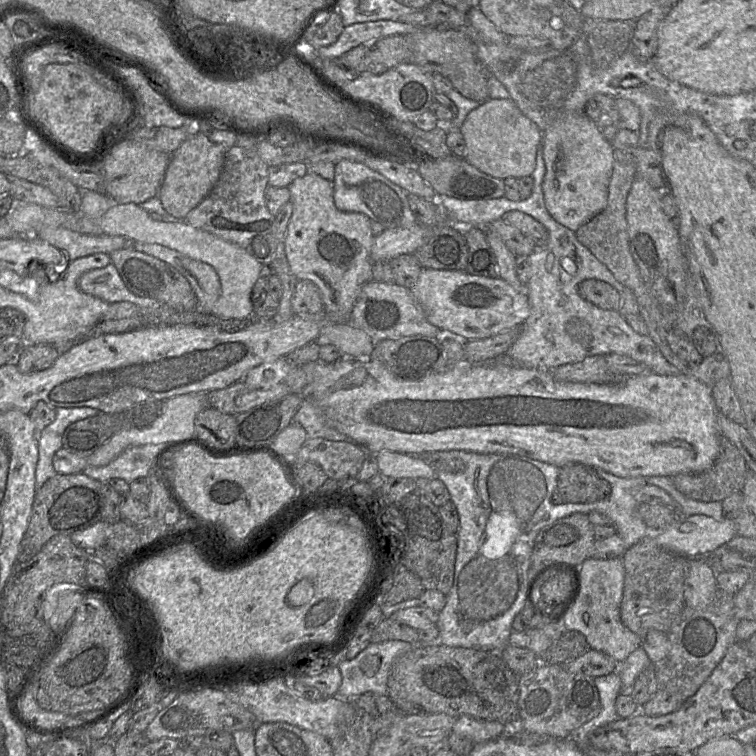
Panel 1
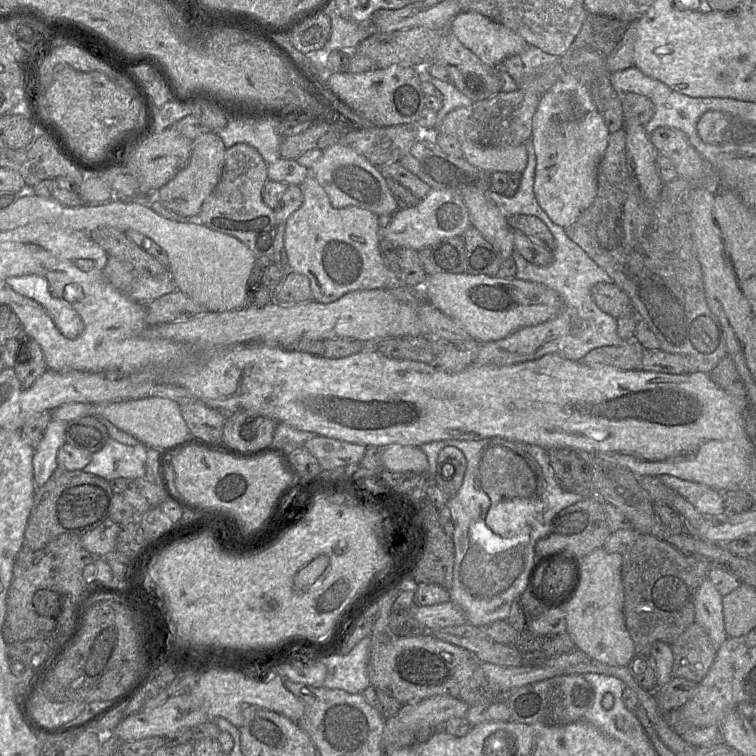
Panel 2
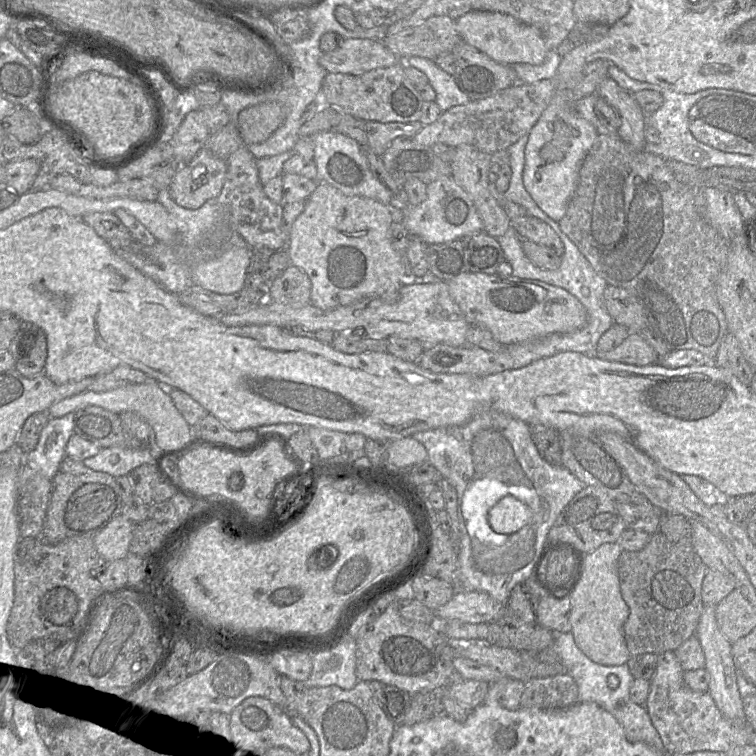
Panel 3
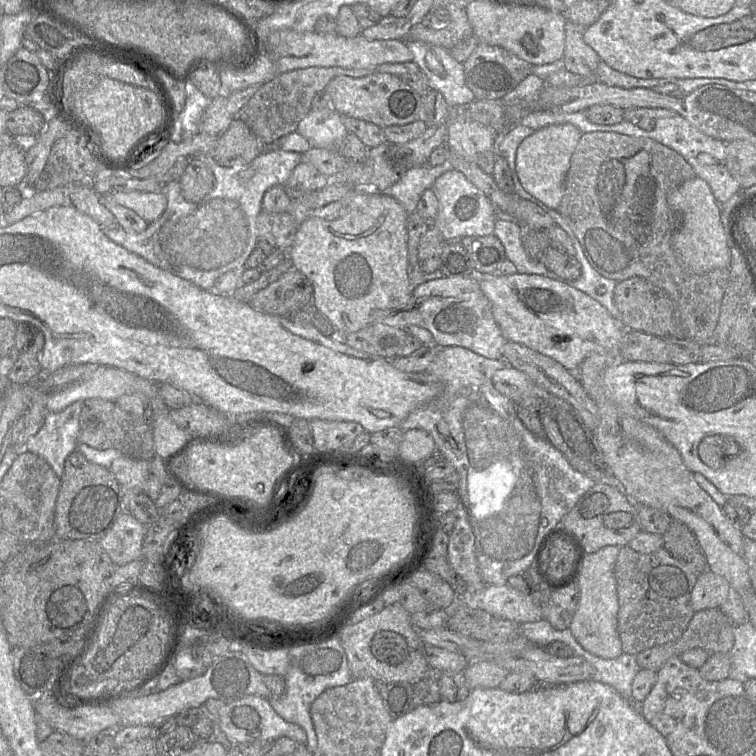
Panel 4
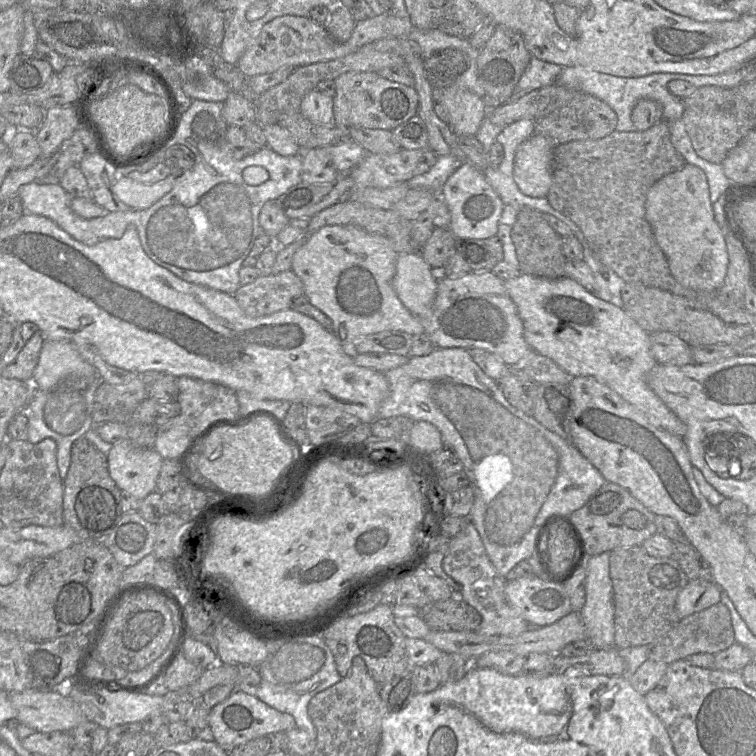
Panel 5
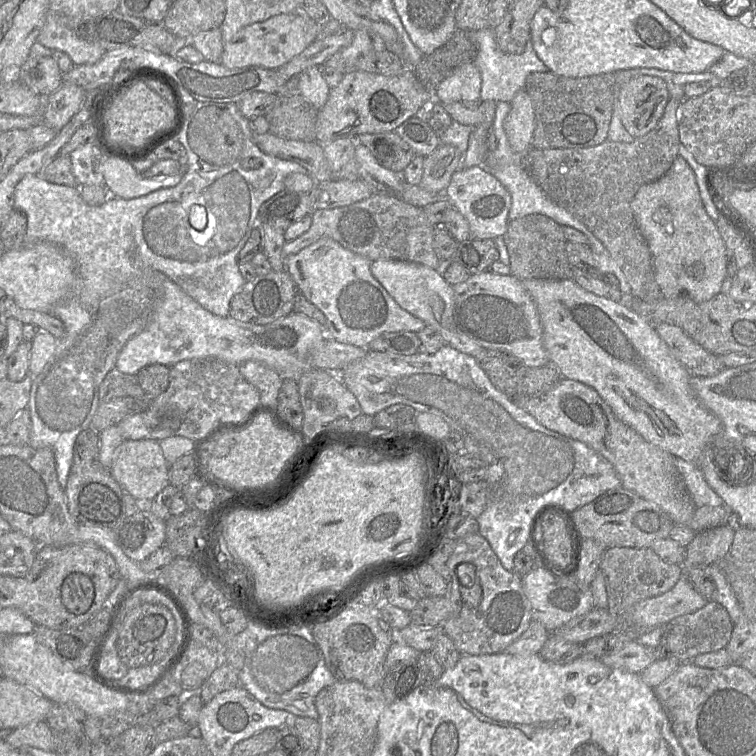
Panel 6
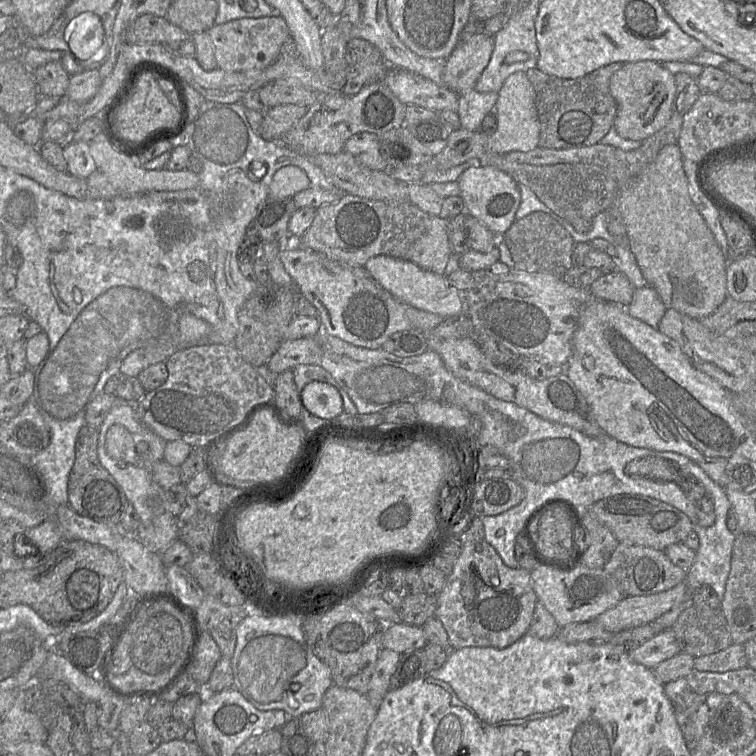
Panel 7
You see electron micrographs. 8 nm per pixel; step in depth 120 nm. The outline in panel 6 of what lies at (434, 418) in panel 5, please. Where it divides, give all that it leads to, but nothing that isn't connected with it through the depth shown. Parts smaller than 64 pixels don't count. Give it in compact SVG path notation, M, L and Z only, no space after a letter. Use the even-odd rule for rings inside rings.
M449 345L443 346L434 354L417 352L412 355L401 355L368 350L367 354L363 358L350 363L342 371L334 373L337 373L338 377L343 381L345 386L354 394L361 407L362 413L364 414L375 415L380 410L391 405L405 404L412 406L417 412L429 412L440 416L450 425L452 430L461 433L464 439L465 451L470 454L477 455L485 463L485 467L487 469L487 479L483 481L487 481L488 483L494 485L493 500L487 505L483 513L476 518L479 524L478 533L489 542L501 564L508 571L513 571L514 557L516 553L520 551L527 542L529 542L532 523L542 507L546 505L558 505L567 510L575 511L576 509L594 501L605 492L617 487L622 487L621 479L616 470L603 455L579 440L559 434L541 425L530 413L518 407L508 395L500 391L491 383L487 374L483 368L480 367L479 362L474 357L459 352Z

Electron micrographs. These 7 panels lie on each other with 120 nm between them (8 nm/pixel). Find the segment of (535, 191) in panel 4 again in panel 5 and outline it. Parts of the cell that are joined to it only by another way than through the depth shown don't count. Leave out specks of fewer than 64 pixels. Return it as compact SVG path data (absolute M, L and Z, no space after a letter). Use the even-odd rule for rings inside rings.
M533 134L518 146L514 180L523 194L546 198L552 183L553 151L557 145L547 136Z

